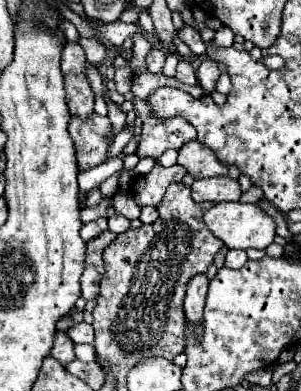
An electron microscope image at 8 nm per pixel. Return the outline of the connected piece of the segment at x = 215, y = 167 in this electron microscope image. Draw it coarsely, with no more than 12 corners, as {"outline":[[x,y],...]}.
{"outline":[[198,140],[178,152],[192,178],[228,174],[228,166]]}

